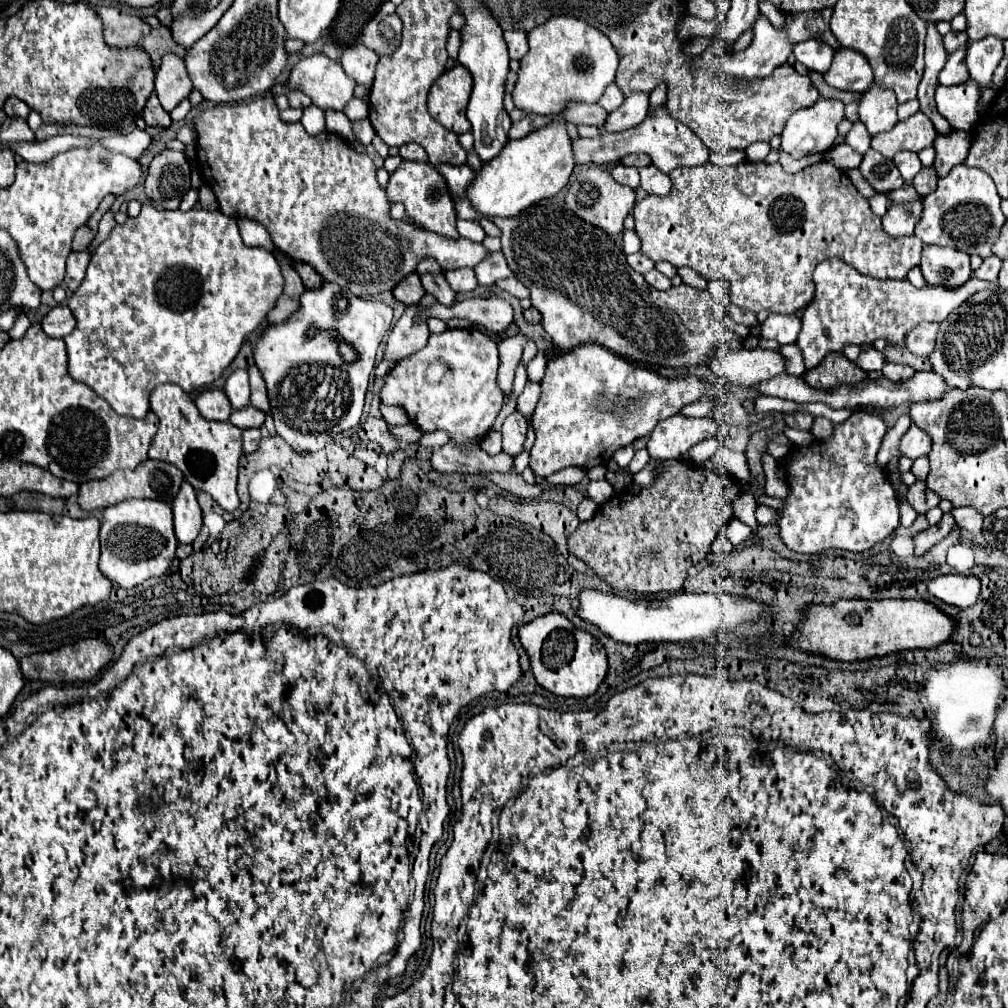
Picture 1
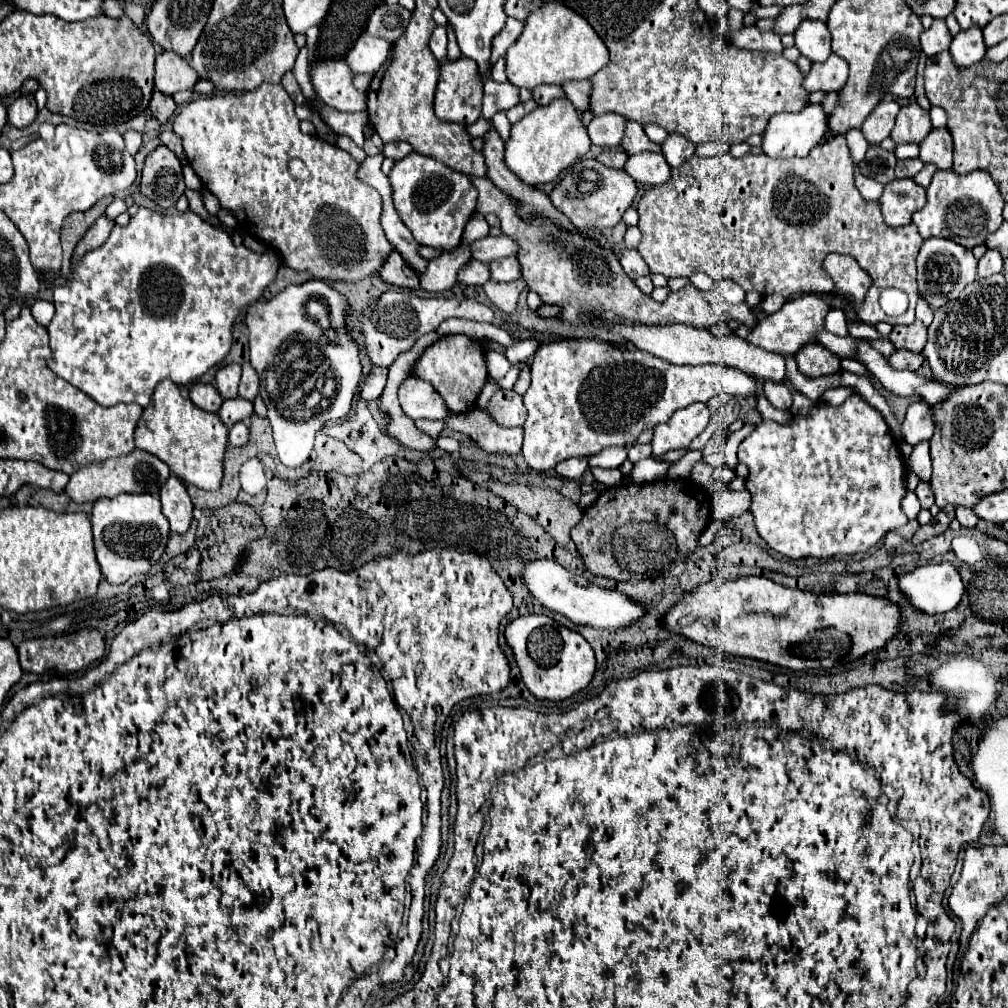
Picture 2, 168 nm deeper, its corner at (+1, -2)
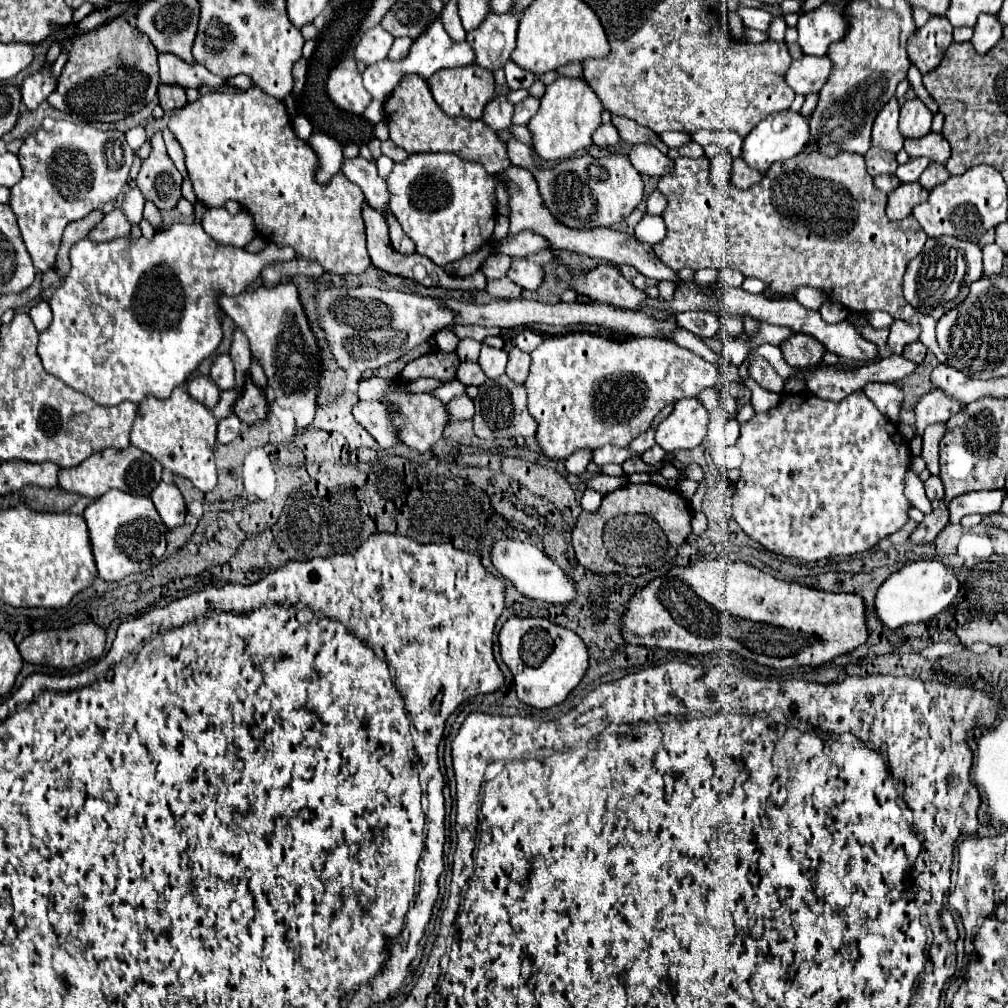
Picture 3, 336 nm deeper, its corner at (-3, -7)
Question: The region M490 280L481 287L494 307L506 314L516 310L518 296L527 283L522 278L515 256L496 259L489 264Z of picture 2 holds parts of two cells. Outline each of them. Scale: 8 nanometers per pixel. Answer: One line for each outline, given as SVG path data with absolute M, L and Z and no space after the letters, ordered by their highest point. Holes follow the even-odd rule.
M515 256L496 259L489 264L489 276L493 282L510 282L522 278Z
M523 278L510 282L493 282L489 280L481 287L481 291L487 295L494 307L499 308L506 314L516 310L518 296L524 291L527 283Z

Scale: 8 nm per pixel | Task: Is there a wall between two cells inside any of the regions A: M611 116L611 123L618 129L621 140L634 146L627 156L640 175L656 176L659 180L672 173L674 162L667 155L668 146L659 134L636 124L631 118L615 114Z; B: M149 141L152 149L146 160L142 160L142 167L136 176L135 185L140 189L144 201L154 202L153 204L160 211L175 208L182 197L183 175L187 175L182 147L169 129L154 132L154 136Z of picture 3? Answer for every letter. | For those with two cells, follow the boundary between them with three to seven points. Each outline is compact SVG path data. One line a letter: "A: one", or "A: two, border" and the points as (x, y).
A: two, border (633, 145), (649, 142), (666, 154)
B: two, border (162, 132), (167, 155), (182, 175)

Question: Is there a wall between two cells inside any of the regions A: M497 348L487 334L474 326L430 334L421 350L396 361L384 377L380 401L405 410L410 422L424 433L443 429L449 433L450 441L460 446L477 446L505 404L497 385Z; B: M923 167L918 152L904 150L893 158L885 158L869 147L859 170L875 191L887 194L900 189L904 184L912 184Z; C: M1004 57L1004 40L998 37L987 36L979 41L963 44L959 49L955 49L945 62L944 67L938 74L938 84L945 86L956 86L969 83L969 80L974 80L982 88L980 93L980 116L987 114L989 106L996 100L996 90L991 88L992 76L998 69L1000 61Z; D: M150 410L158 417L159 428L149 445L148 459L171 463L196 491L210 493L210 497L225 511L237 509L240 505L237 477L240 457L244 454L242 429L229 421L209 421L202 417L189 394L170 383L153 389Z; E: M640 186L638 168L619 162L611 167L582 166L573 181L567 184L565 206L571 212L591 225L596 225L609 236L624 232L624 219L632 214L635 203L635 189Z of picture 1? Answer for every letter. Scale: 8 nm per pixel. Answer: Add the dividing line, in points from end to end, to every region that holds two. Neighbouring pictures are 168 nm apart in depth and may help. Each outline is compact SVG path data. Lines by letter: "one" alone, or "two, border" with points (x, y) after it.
A: one
B: two, border (892, 158), (899, 171), (904, 183)
C: two, border (969, 43), (965, 50), (964, 61), (970, 79)
D: one
E: two, border (609, 167), (610, 175), (615, 180), (626, 184), (634, 190)

